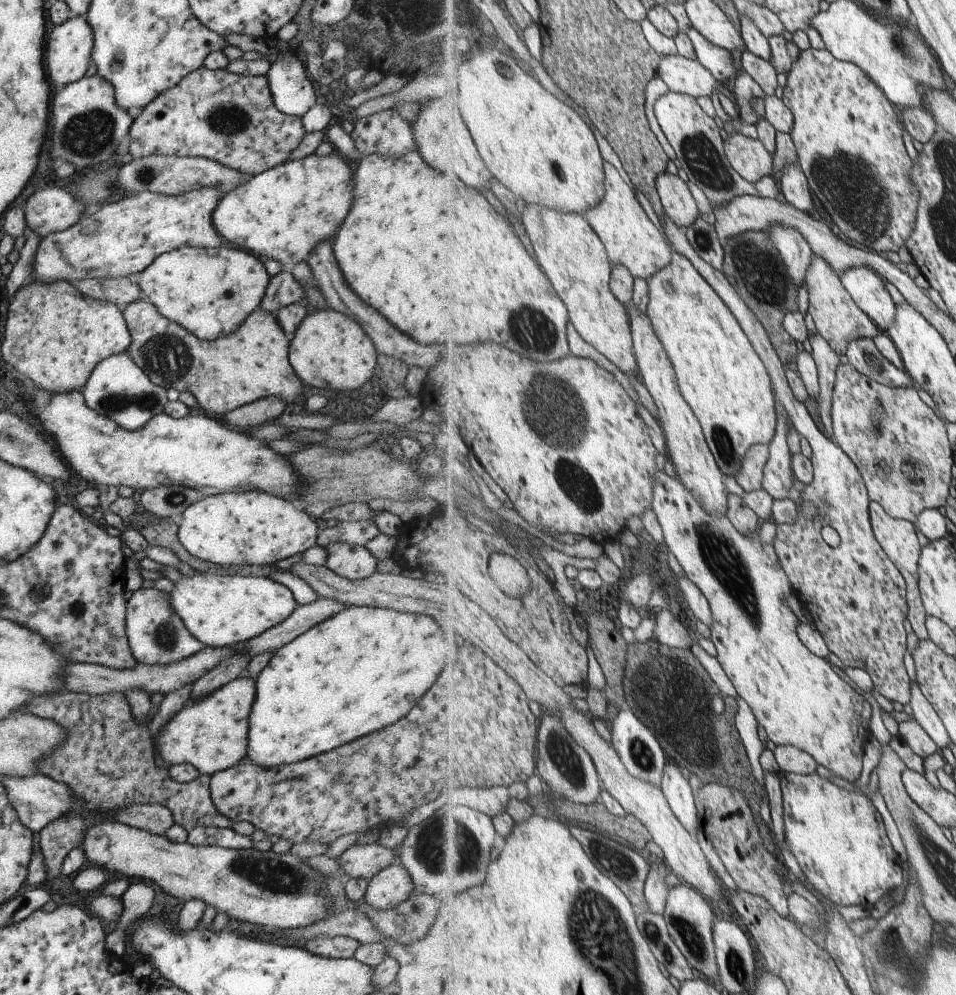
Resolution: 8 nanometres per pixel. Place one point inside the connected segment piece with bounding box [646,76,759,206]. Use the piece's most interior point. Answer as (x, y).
(687, 132)

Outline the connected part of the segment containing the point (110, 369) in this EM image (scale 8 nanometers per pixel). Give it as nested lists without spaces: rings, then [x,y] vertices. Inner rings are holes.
[[[126,351],[101,359],[91,370],[85,386],[82,386],[84,403],[94,412],[118,424],[122,429],[134,431],[156,414],[163,413],[166,389],[155,386],[137,368]]]

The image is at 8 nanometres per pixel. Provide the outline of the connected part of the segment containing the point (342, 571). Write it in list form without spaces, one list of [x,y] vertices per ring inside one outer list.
[[[332,542],[324,546],[324,565],[336,575],[355,580],[368,577],[375,568],[376,559],[361,545]]]

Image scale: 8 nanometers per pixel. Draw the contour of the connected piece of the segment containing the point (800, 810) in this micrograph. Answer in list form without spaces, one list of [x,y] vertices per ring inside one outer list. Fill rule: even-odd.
[[[783,772],[780,775],[784,796],[786,841],[819,893],[839,906],[862,906],[867,909],[872,908],[881,896],[890,894],[903,882],[899,854],[891,844],[883,816],[862,791],[841,788],[829,778],[821,777],[817,773],[798,775]]]

